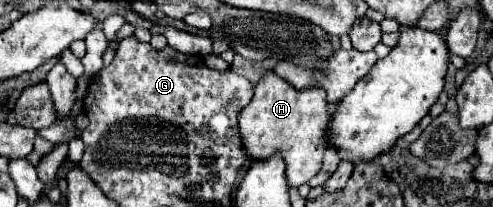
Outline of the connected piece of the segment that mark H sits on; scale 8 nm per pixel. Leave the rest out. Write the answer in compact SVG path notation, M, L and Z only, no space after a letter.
M268 71L254 89L252 101L242 109L238 117L244 149L250 159L266 159L274 151L282 151L286 161L288 185L300 187L308 183L322 167L322 155L328 147L326 129L330 125L330 111L326 91L322 87L296 89L290 81Z

